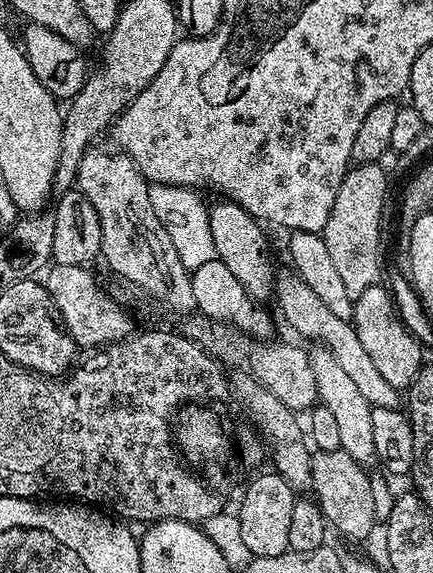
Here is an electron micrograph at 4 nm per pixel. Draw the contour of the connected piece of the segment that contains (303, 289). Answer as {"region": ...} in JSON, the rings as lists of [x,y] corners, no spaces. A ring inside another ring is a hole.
{"region":[[[286,271],[274,278],[273,281],[273,301],[279,304],[279,313],[287,320],[287,325],[295,333],[300,333],[303,337],[315,341],[322,348],[327,349],[337,359],[337,364],[345,370],[345,375],[353,379],[353,384],[361,390],[361,395],[372,407],[389,407],[390,409],[400,408],[400,390],[389,387],[377,372],[377,367],[370,361],[369,355],[365,352],[365,347],[361,344],[361,339],[357,339],[357,331],[351,321],[337,319],[313,291],[309,291],[309,286],[294,271]]]}

